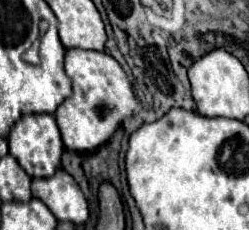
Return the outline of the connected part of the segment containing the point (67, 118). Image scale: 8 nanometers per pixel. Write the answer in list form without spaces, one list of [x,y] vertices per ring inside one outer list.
[[[68,49],[64,59],[64,69],[66,75],[72,79],[72,89],[74,89],[72,97],[66,99],[54,113],[64,145],[70,151],[94,151],[112,137],[116,127],[126,117],[130,117],[140,107],[140,103],[134,97],[132,85],[124,69],[108,53]]]

